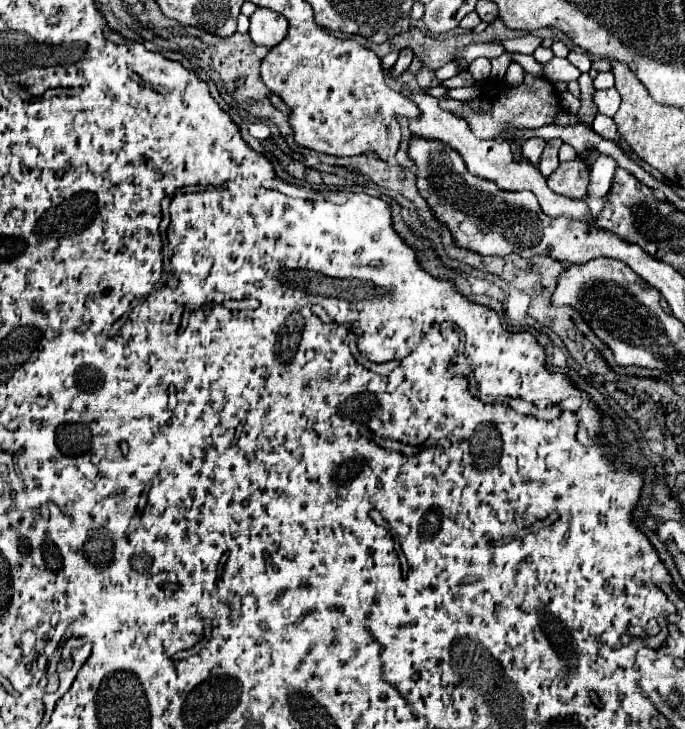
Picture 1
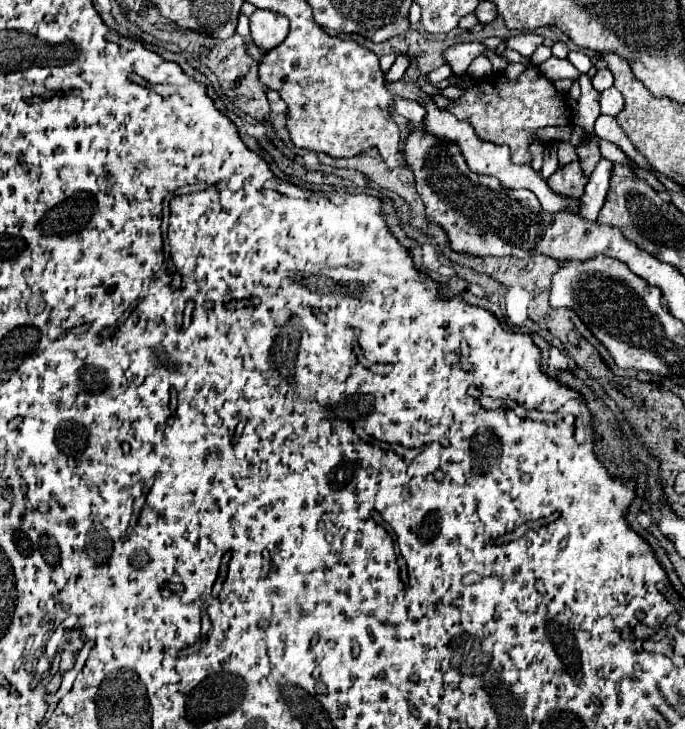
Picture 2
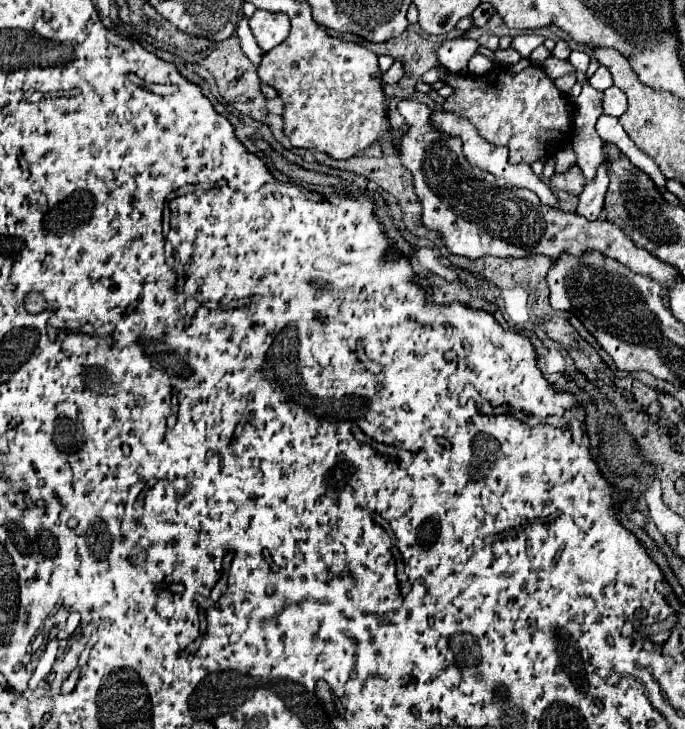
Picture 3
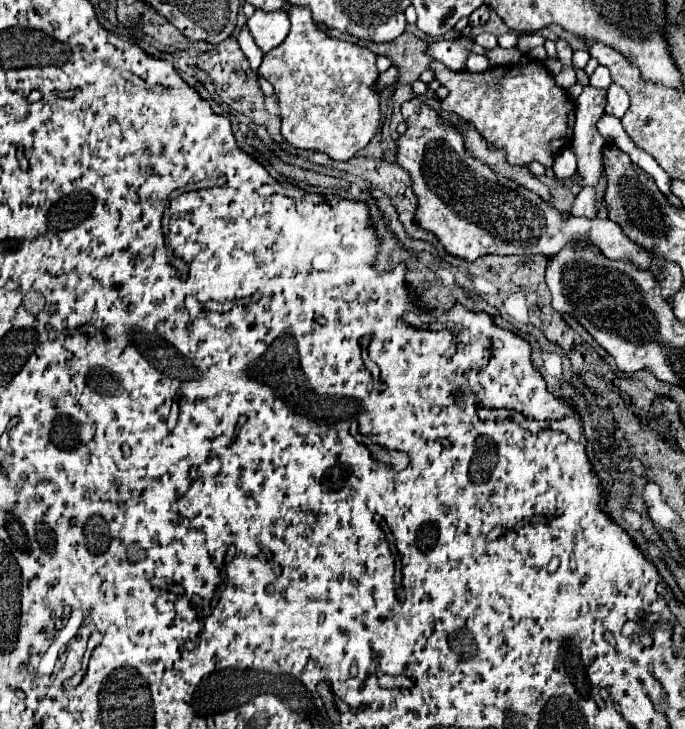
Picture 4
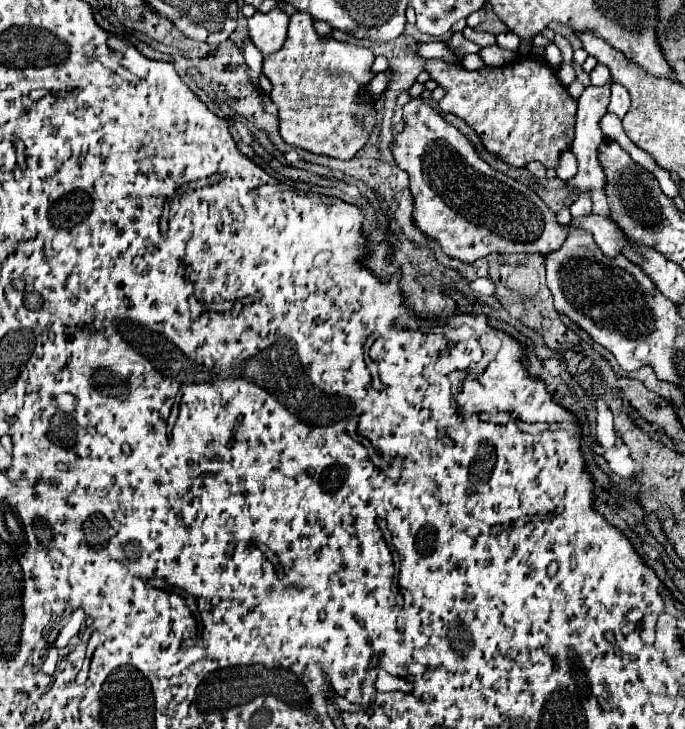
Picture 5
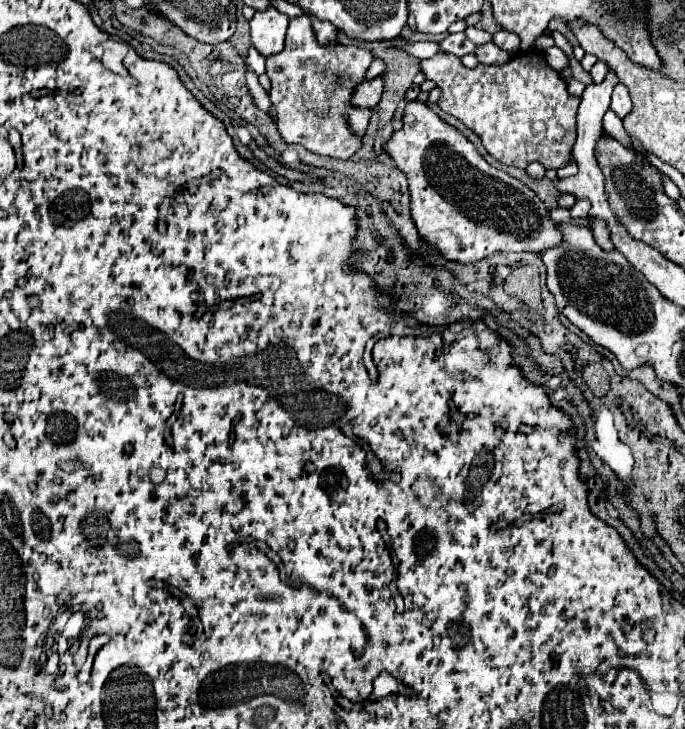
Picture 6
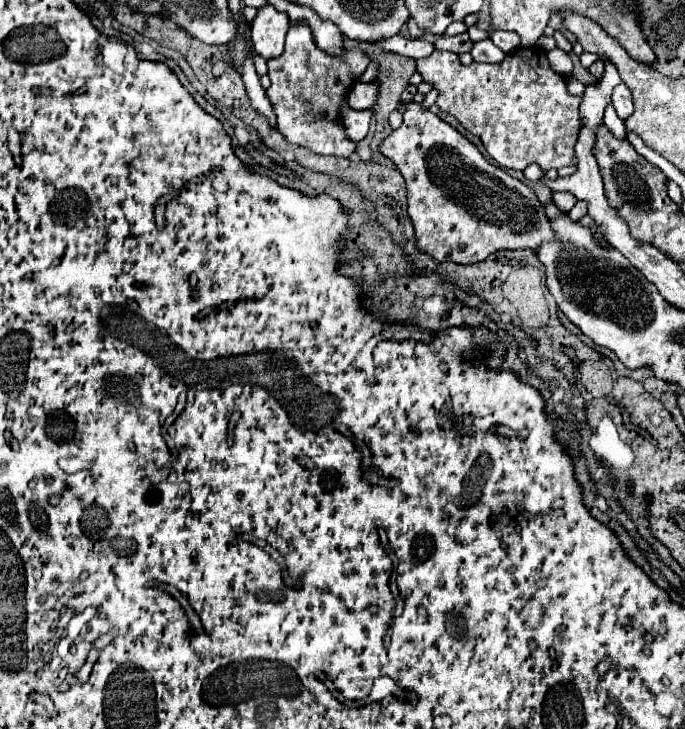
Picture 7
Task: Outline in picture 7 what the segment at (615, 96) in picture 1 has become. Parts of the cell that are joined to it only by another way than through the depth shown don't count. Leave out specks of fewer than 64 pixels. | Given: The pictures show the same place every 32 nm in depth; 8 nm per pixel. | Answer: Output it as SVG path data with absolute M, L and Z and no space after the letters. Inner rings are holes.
M618 84L614 88L614 92L612 92L612 104L614 104L614 108L616 108L616 112L618 112L618 116L622 120L626 120L628 116L632 116L632 112L634 112L632 92L624 84Z

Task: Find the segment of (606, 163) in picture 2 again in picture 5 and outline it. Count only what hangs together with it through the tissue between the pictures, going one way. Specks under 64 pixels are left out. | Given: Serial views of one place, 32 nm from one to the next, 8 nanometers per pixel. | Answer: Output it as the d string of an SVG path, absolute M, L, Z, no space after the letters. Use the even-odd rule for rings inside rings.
M578 196L578 200L570 206L572 218L580 218L580 216L588 216L592 212L592 200L588 200L588 196Z

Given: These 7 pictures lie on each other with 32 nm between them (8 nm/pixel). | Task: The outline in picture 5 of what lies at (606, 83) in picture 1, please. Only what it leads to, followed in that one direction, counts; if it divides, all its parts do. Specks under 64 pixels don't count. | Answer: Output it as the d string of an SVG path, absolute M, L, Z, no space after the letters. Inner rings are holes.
M596 64L594 70L590 72L590 80L594 86L600 86L600 84L606 84L610 80L610 70L604 66L604 64Z

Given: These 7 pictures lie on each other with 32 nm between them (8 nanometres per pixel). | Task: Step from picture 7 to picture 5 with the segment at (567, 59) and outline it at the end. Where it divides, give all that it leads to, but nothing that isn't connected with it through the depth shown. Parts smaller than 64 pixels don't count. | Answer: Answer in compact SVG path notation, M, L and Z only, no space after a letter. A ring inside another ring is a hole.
M554 43L545 48L545 58L549 65L560 67L562 64L561 53Z

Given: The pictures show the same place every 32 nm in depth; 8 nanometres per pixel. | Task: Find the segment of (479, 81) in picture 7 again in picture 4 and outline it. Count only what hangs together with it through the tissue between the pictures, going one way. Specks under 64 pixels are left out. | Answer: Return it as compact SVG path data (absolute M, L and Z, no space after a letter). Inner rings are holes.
M528 60L524 66L496 66L484 72L450 70L442 62L430 64L434 78L448 88L448 96L440 102L444 112L458 114L464 122L474 124L476 132L490 148L506 152L506 162L522 166L538 160L546 168L554 166L556 154L572 142L574 100L562 90L546 64Z

